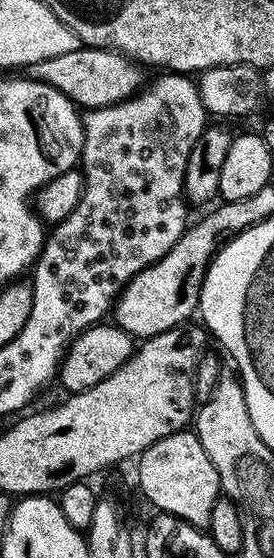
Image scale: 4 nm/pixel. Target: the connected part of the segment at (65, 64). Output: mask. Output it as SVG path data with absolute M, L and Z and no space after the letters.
M77 46L67 54L27 65L25 76L61 90L78 107L90 110L122 102L137 94L143 84L140 71L142 69L122 53L108 48Z

